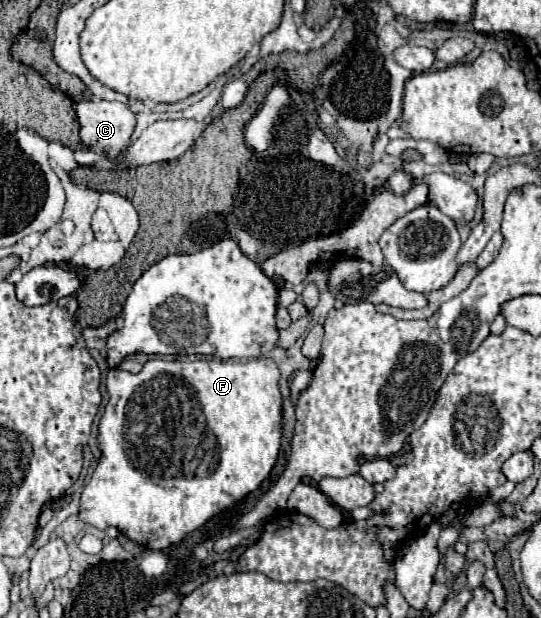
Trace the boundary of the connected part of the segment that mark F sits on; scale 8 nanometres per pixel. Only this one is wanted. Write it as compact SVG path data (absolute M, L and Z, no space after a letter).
M196 355L189 360L163 360L163 358L153 358L143 364L139 374L123 372L119 368L109 370L107 374L107 392L109 392L109 402L105 406L105 412L99 420L99 450L101 458L99 464L93 472L91 482L85 486L81 494L81 508L79 508L79 518L99 530L105 530L109 526L115 526L121 534L125 534L129 540L153 548L153 550L163 550L175 542L181 542L185 534L197 530L203 526L211 516L219 514L221 510L233 506L241 498L245 498L249 492L257 490L259 484L269 476L277 454L281 448L281 392L277 386L277 364L271 358L253 358L248 360L221 360L214 356Z

